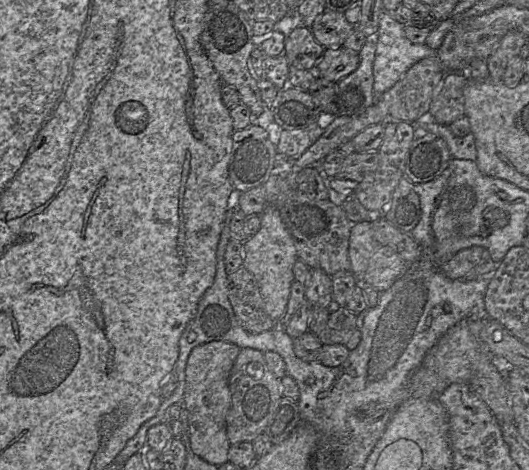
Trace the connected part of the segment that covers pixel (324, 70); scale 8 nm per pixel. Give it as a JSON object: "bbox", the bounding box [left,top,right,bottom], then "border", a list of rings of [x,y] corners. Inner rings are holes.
{"bbox":[315,47,359,83],"border":[[[343,47],[325,49],[315,66],[315,74],[337,83],[352,73],[359,65],[359,53]]]}

